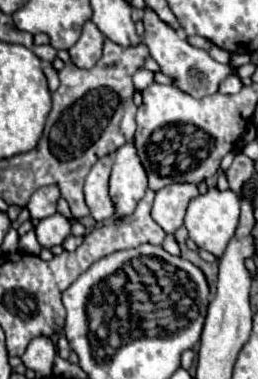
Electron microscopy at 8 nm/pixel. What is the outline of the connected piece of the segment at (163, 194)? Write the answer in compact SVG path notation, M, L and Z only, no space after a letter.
M170 184L156 192L152 206L152 218L162 226L164 232L174 234L184 224L188 202L196 198L198 188L194 184Z

